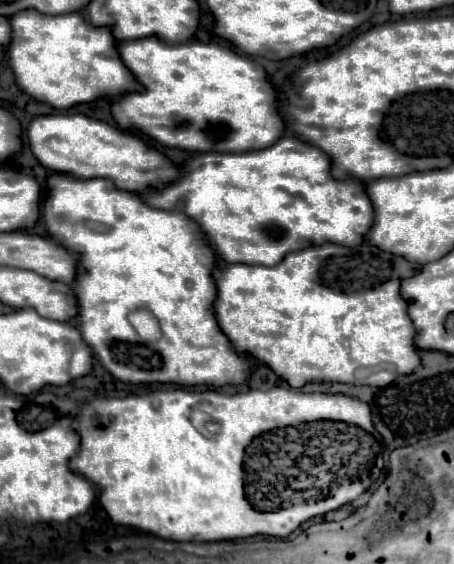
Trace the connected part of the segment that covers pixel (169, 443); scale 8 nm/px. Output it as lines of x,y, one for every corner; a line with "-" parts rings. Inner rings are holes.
273,387
267,391
253,389
235,395
225,395
219,391
195,393
177,389
155,391
149,395
131,395
123,399
97,397
81,405
71,425
73,431
81,437
81,447
79,453
69,461
69,469
101,487
101,503
115,525
135,527
167,541
227,541
253,535
287,537
307,519
321,515
321,509
317,509
317,505
297,505
297,509
281,509
281,513
253,513
253,509
245,505
245,497
241,497
241,449
245,449
245,441
249,441
253,433
289,425
295,427
299,423
319,419
341,421
341,481
345,481
345,497
341,497
343,505
359,497
361,491
369,489
369,485
379,477
383,469
381,465
377,465
381,443
371,435
375,433
371,423
371,409
367,403
361,403
347,395
299,393
295,389
-
193,411
203,411
211,417
211,421
207,421
205,425
211,437
205,437
191,423

